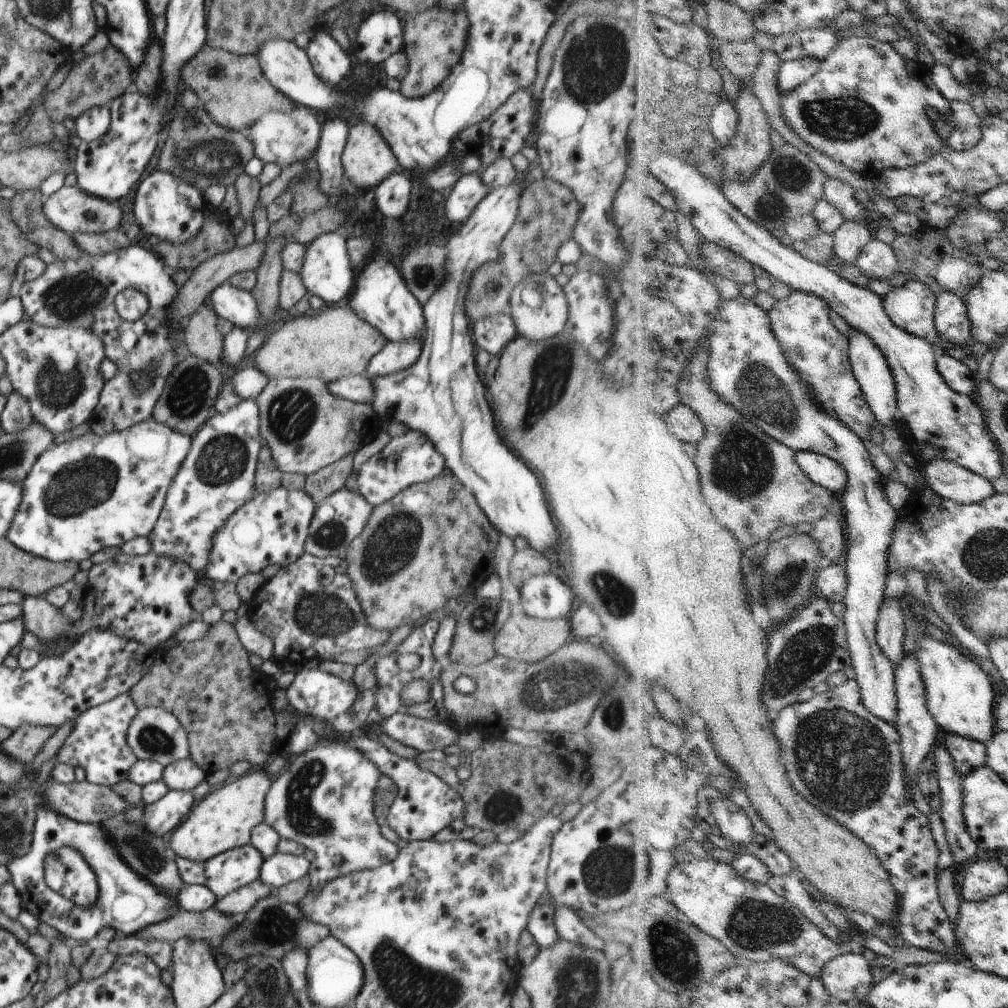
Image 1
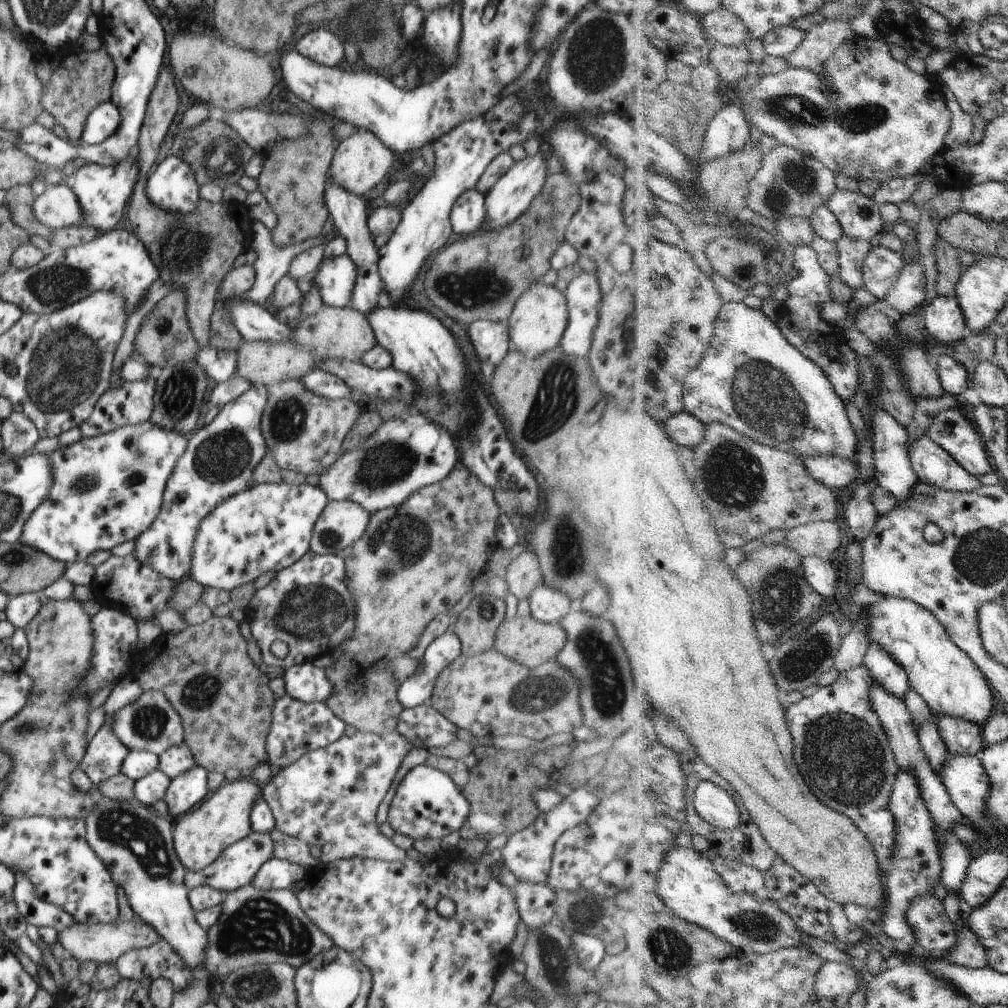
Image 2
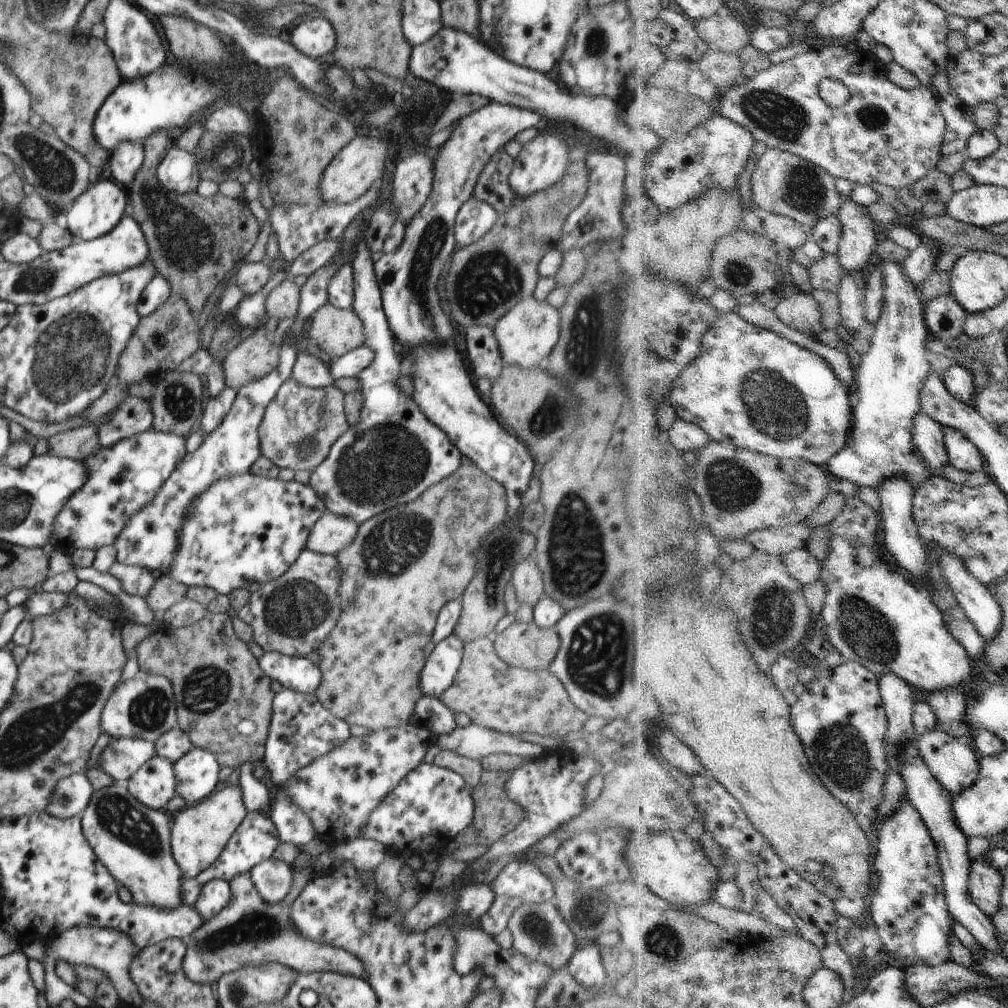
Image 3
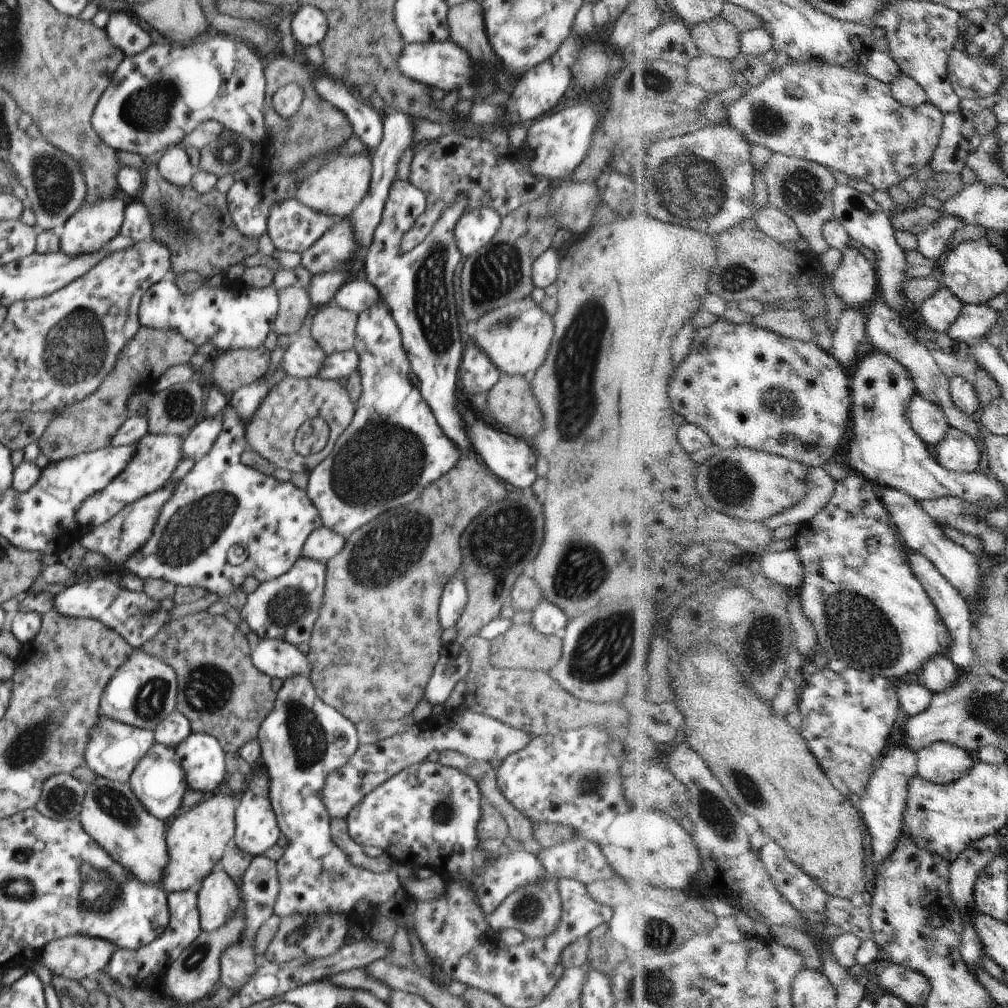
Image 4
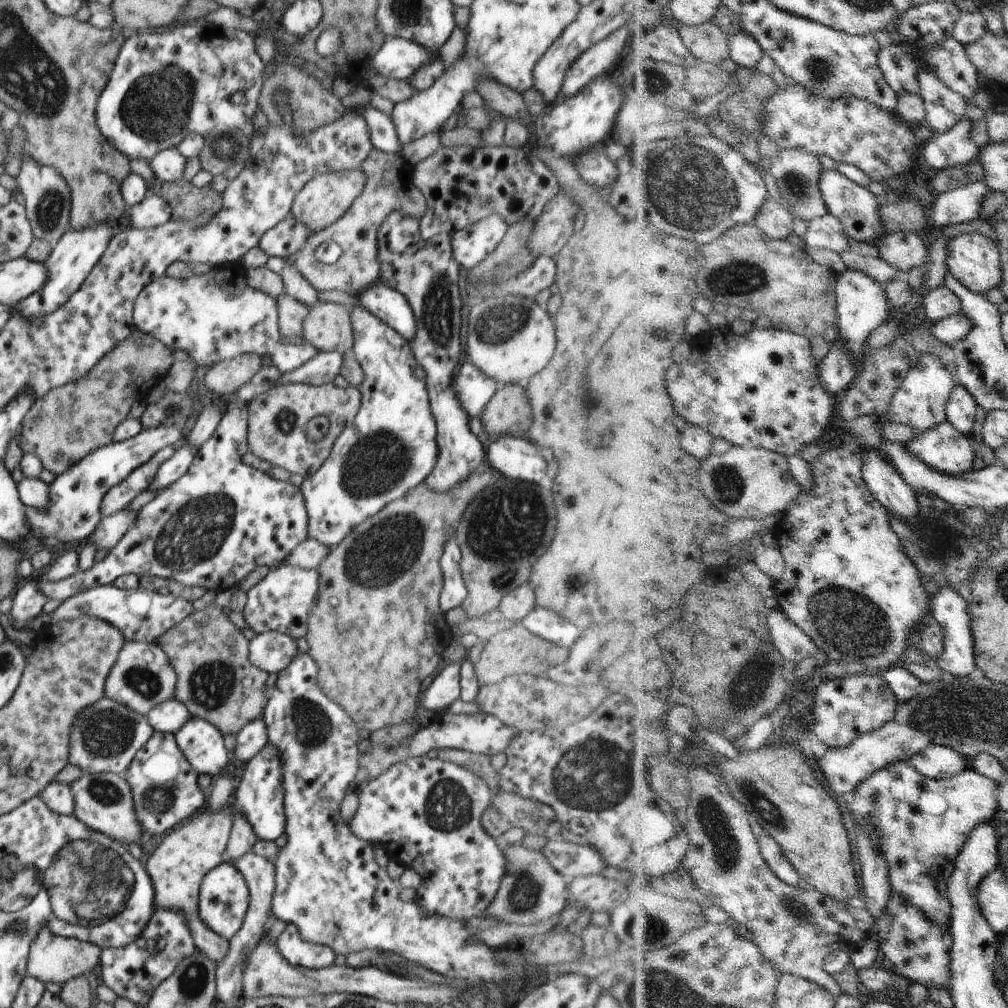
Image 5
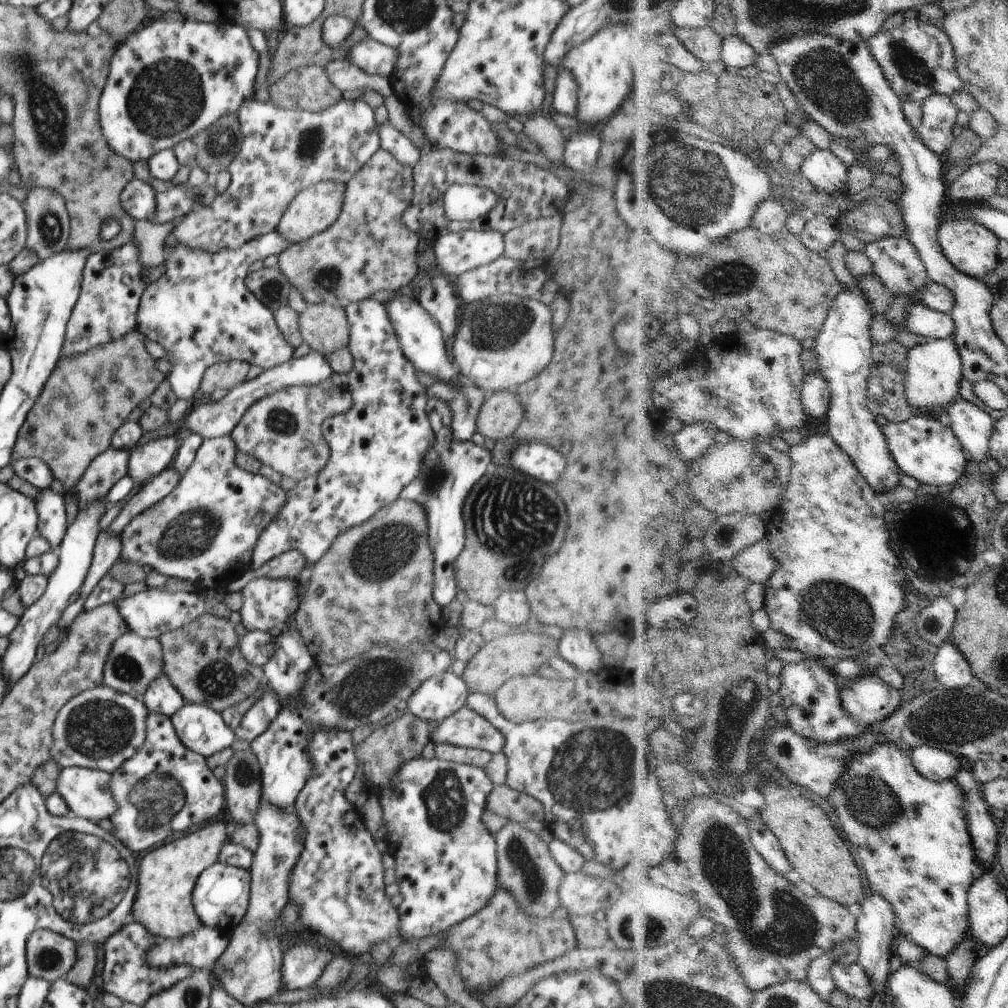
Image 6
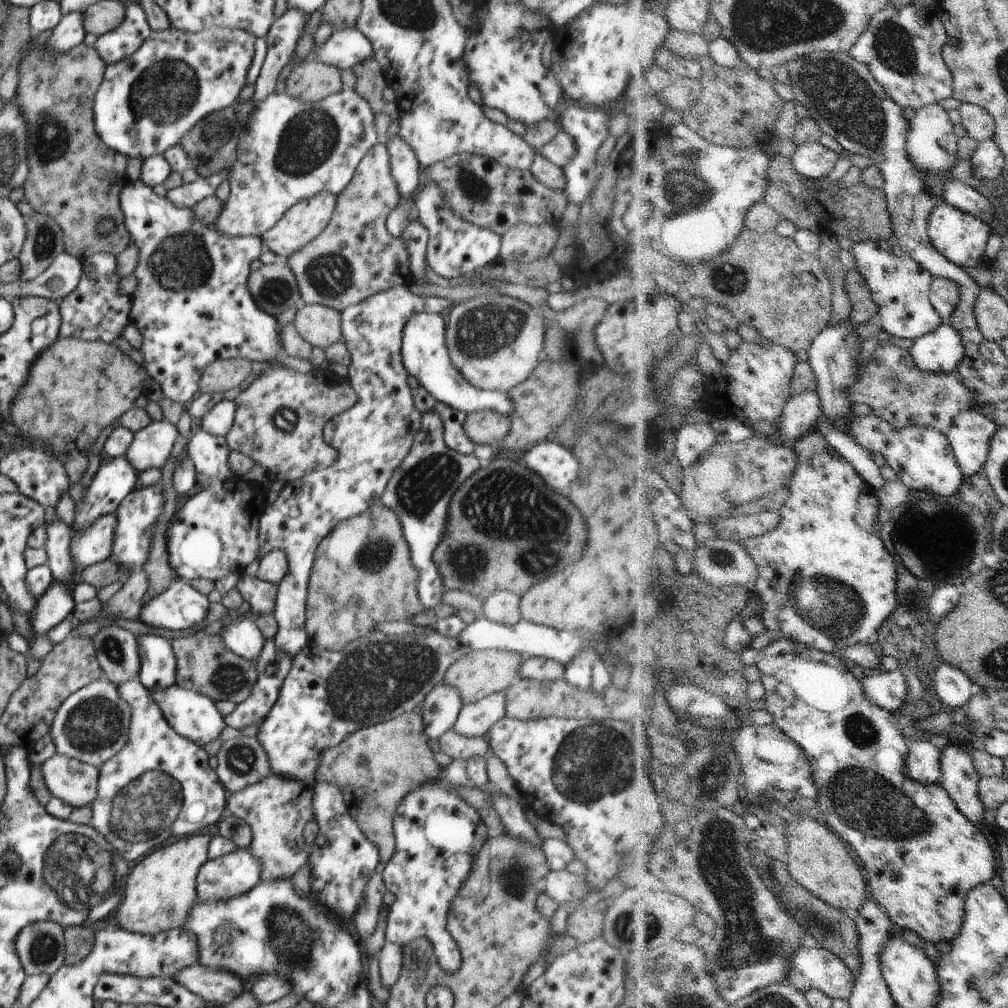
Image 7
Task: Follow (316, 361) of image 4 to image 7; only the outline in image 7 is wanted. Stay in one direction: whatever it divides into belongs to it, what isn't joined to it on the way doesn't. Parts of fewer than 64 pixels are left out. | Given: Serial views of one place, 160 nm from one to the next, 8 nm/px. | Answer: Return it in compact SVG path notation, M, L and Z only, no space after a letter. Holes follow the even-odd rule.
M142 179L135 181L129 180L119 194L119 201L127 231L134 238L134 242L139 248L139 263L134 272L134 275L138 279L138 286L134 290L134 293L130 295L131 301L133 302L133 306L131 307L131 320L143 336L143 344L138 350L142 350L144 354L144 368L146 368L153 380L161 386L164 397L188 406L194 400L193 398L199 390L199 380L204 369L214 361L243 358L251 360L256 366L260 366L284 354L285 348L282 344L276 318L268 314L265 310L262 310L254 302L254 298L252 298L250 289L247 286L247 277L252 272L249 269L250 263L254 259L260 258L261 253L265 251L265 246L260 237L227 237L226 235L220 234L214 227L204 225L204 223L198 222L197 219L194 220L191 209L178 208L165 196L159 196L154 193L152 187L148 186Z

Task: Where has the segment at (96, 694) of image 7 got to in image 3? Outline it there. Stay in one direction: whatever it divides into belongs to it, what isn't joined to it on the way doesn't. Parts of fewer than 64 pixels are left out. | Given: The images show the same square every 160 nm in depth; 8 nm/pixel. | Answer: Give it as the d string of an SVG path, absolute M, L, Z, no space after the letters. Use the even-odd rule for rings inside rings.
M116 738L101 754L98 768L105 770L114 781L125 783L151 758L157 756L153 742L139 738Z

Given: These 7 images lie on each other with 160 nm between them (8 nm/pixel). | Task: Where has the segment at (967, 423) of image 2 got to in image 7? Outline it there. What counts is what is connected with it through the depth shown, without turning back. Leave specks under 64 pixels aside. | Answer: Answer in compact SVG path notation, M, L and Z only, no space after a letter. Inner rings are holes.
M870 415L853 421L853 428L850 434L862 445L865 446L872 454L882 453L889 462L889 465L897 472L901 480L912 490L926 491L940 496L954 496L967 474L958 460L956 450L953 447L953 440L949 433L945 433L934 427L909 426L907 429L897 429L891 422L882 417Z

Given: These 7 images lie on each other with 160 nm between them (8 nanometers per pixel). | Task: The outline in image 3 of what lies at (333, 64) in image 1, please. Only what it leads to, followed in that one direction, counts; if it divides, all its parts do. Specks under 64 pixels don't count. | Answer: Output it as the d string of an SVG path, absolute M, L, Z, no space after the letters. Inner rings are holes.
M326 18L306 19L292 32L291 44L307 57L331 59L337 46L334 27Z

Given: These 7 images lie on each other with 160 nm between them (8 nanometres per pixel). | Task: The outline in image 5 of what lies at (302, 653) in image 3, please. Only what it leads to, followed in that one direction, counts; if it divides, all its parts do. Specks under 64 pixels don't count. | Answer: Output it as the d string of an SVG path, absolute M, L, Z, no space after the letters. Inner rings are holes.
M282 564L247 591L243 610L245 623L256 633L276 631L294 640L306 636L310 609L314 607L319 589L319 572L299 566Z

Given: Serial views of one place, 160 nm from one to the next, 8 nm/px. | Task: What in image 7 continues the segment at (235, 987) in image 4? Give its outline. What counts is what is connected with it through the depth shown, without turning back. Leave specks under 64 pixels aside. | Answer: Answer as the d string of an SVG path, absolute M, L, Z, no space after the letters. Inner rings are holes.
M210 834L190 835L162 846L140 860L126 876L124 898L117 906L114 924L143 935L155 935L182 927L198 902L197 874L209 859L207 852L212 839Z

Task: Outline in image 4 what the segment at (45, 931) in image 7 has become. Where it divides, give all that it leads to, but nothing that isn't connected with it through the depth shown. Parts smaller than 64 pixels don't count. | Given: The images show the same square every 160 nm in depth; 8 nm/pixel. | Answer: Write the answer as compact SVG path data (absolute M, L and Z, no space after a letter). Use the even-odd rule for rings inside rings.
M82 934L51 940L34 959L40 959L52 974L59 974L74 980L84 980L91 974L100 973L110 962L117 946L103 938L92 938Z

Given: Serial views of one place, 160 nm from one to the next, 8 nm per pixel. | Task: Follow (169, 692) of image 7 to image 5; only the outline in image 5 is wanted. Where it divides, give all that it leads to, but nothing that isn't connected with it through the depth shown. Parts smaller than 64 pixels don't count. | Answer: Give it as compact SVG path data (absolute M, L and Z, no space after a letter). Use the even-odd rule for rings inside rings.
M189 716L175 734L175 741L199 775L208 774L214 779L228 764L223 734L205 719Z

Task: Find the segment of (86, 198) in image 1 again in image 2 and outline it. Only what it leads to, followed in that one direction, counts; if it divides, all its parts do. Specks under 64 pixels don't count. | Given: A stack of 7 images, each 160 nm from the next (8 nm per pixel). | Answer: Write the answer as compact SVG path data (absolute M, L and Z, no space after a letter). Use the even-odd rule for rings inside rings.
M70 183L48 186L43 194L35 197L33 211L44 228L53 230L80 225L85 220Z

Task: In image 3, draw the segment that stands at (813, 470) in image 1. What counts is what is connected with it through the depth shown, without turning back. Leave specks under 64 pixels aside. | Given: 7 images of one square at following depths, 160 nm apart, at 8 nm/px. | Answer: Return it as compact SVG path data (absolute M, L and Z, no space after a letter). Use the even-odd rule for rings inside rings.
M884 261L886 275L886 304L883 315L876 326L872 339L872 350L863 358L858 377L855 397L855 428L849 445L834 456L828 465L821 467L833 479L852 481L854 484L880 488L885 480L904 473L915 484L917 490L933 475L931 468L924 462L919 446L916 446L914 425L917 415L923 412L922 393L930 378L927 340L929 326L926 322L926 306L922 305L922 293L906 276L903 265Z

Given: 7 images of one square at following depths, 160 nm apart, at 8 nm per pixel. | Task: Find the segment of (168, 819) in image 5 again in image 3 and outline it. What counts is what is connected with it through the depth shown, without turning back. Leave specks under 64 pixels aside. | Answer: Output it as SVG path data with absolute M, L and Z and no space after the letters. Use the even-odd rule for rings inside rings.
M162 757L151 758L125 783L134 798L154 810L164 810L166 803L176 796L173 764Z

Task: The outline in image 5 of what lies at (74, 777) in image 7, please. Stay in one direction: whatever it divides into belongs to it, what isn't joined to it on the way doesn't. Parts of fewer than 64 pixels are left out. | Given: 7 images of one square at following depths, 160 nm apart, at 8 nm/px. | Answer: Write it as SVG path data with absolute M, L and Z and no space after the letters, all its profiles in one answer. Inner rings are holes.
M84 773L70 785L75 800L73 814L81 823L120 844L142 842L143 828L135 811L130 785L124 776L114 773Z

